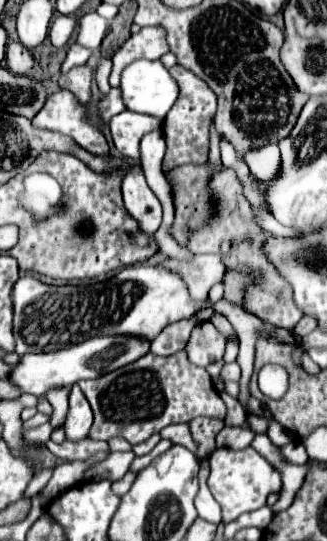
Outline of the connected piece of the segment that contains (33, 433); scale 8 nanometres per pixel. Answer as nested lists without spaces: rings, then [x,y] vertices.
[[[45,423],[45,425],[39,425],[39,427],[23,429],[21,433],[23,433],[23,439],[25,439],[25,441],[29,441],[29,443],[39,443],[39,445],[43,445],[43,443],[45,443],[45,441],[49,439],[51,431],[53,431],[53,427],[51,427],[49,423]]]

